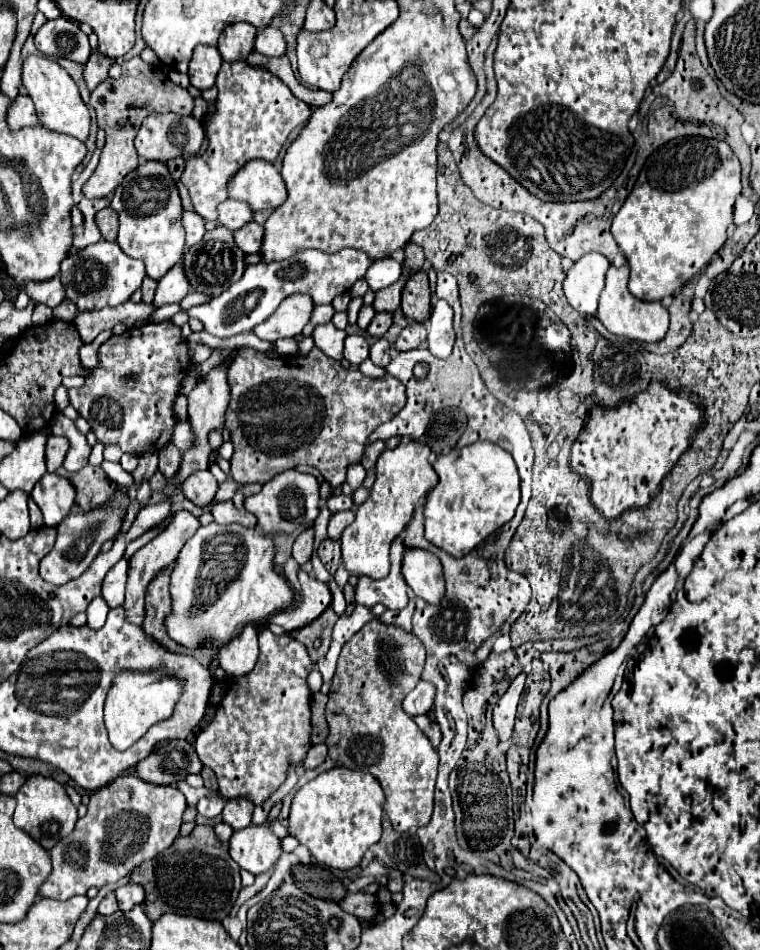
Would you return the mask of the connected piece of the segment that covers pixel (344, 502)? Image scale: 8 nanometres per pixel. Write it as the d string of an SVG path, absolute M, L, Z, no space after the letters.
M332 495L328 499L328 509L332 513L338 513L338 511L344 511L344 509L352 509L352 497L346 497L346 495Z

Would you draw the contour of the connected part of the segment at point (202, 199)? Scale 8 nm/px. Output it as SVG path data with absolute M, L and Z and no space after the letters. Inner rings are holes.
M244 61L222 63L216 77L218 109L208 125L210 147L202 157L186 157L182 183L186 185L194 211L204 219L218 219L216 207L228 199L228 181L248 161L274 161L288 139L288 133L308 123L312 109L292 95L286 83L266 69L256 69Z

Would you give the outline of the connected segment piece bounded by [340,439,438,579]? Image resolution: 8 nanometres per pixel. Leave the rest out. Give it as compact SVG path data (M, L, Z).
M408 439L408 441L402 441L396 449L386 449L380 457L378 457L378 463L376 463L376 481L370 489L370 495L368 499L356 509L356 519L352 525L348 525L342 533L342 557L344 557L344 567L354 573L354 575L366 575L366 577L372 577L372 579L382 579L388 575L390 571L390 543L394 541L394 537L398 537L404 527L408 525L408 521L412 519L412 513L414 513L414 503L424 497L436 483L438 483L438 475L436 471L432 469L430 461L428 461L428 455L430 455L430 447L422 441L414 441L414 439Z

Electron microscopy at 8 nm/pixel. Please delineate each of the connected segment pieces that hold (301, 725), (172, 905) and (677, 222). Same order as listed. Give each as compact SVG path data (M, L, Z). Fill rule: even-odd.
M270 629L260 631L260 657L256 667L248 675L232 681L212 723L204 731L200 731L194 743L202 765L210 767L216 773L218 785L220 785L218 791L224 799L248 797L254 801L254 805L260 805L282 785L290 763L294 763L296 767L302 765L310 749L310 697L312 695L306 685L306 677L312 667L314 665L308 657L306 647L298 643L294 637L290 637L288 633L278 637Z
M196 825L188 837L176 837L164 853L138 865L130 873L130 881L144 887L144 913L150 921L158 921L166 913L222 921L230 915L236 903L240 891L240 867L232 861L228 843L212 833L212 825Z
M680 137L680 139L672 139L672 141L668 141L666 145L658 147L658 149L648 157L648 161L644 163L644 167L642 167L642 171L640 171L640 175L638 175L638 179L636 179L636 185L634 185L632 193L628 195L628 199L626 199L624 205L622 205L622 209L618 211L618 215L616 215L614 221L612 221L612 235L614 235L616 243L618 243L618 247L624 251L624 255L626 255L626 259L628 259L628 265L630 265L630 283L628 283L628 287L630 287L630 293L632 293L634 297L638 297L638 299L642 299L642 301L660 301L660 299L664 299L666 295L674 295L674 293L680 291L702 267L706 267L706 265L710 263L712 255L718 253L718 249L726 243L726 237L728 237L726 231L728 231L728 227L732 225L734 201L736 201L736 197L740 195L740 191L742 191L742 181L740 181L742 175L740 175L740 173L742 173L740 161L738 161L738 157L732 153L730 145L728 145L726 141L716 141L716 139L706 139L706 137Z

